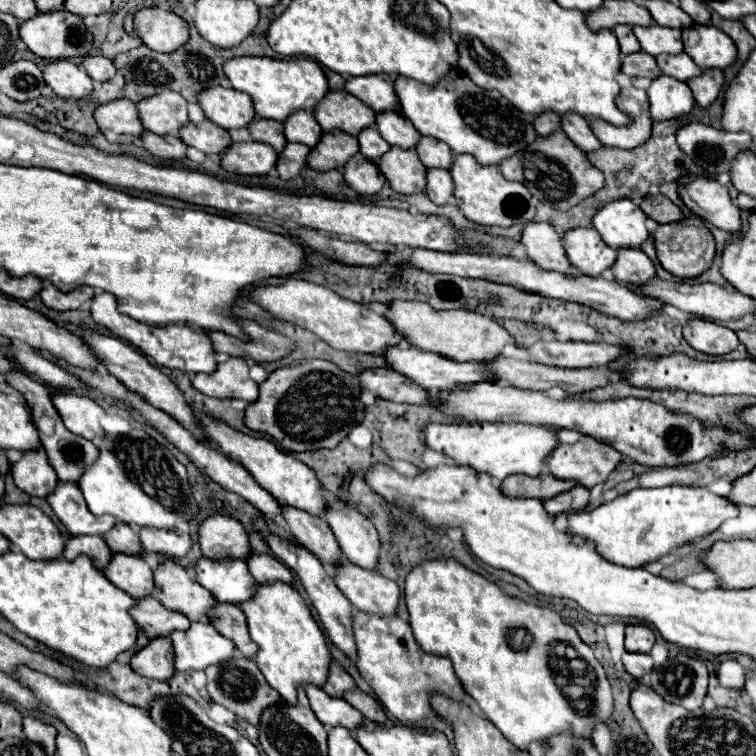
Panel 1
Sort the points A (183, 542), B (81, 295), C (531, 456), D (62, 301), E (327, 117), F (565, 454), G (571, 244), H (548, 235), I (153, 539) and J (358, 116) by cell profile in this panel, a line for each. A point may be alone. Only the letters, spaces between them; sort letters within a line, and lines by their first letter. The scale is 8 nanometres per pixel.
A I
B D
C
E J
F
G
H

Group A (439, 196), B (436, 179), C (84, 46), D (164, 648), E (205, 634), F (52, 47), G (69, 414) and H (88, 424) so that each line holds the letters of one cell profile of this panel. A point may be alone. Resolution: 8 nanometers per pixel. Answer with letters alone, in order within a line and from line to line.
A B
C F
D
E
G H

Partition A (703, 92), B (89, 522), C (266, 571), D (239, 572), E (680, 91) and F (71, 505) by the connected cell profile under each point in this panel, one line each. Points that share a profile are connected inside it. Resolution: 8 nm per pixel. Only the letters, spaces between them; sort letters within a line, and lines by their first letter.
A
B F
C
D
E

